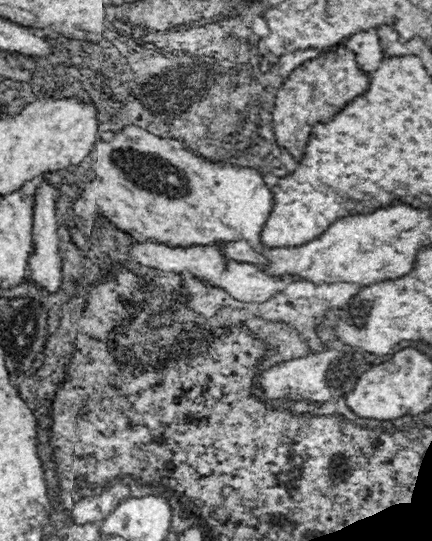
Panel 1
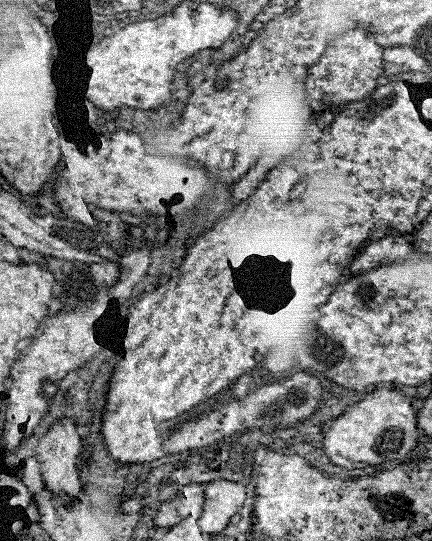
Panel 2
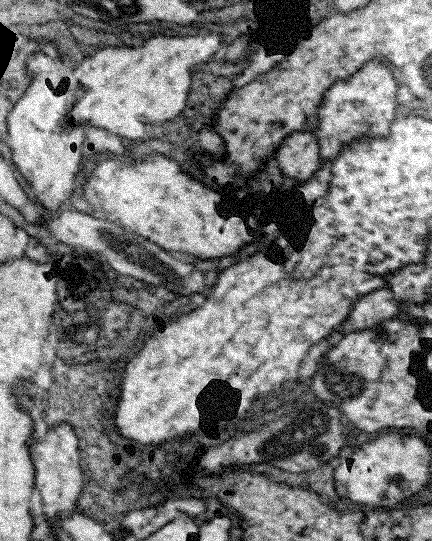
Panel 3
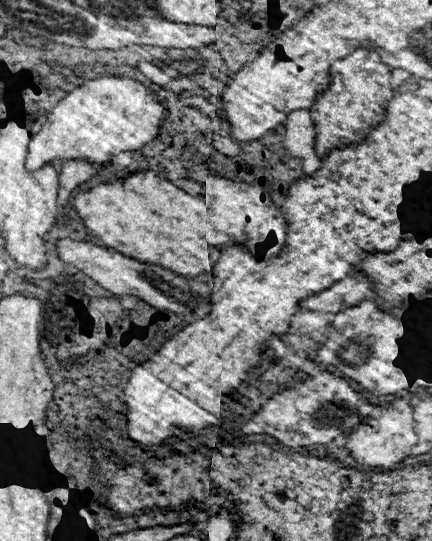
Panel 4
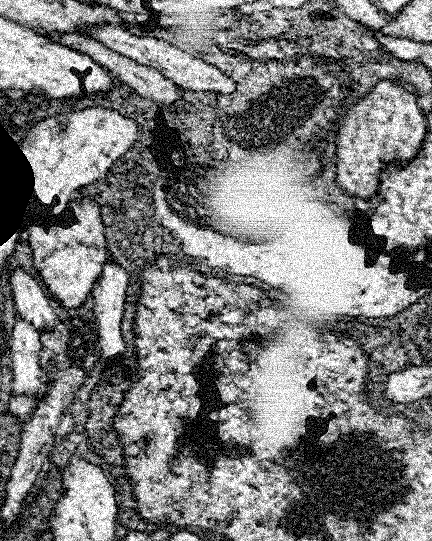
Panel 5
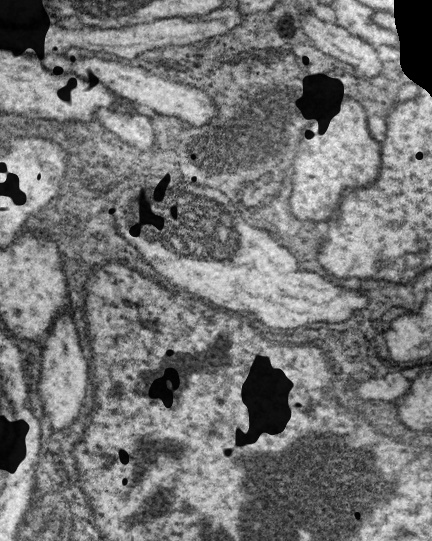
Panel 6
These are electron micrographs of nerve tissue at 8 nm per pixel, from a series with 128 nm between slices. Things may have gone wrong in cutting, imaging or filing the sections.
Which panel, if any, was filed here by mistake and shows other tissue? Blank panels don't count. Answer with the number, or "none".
none

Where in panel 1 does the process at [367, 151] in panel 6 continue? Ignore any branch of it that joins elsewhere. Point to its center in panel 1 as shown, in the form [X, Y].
[314, 95]

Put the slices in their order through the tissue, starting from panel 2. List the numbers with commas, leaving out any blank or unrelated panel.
2, 3, 4, 1, 5, 6

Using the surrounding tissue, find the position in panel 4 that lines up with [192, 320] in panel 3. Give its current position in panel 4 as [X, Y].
[181, 325]

